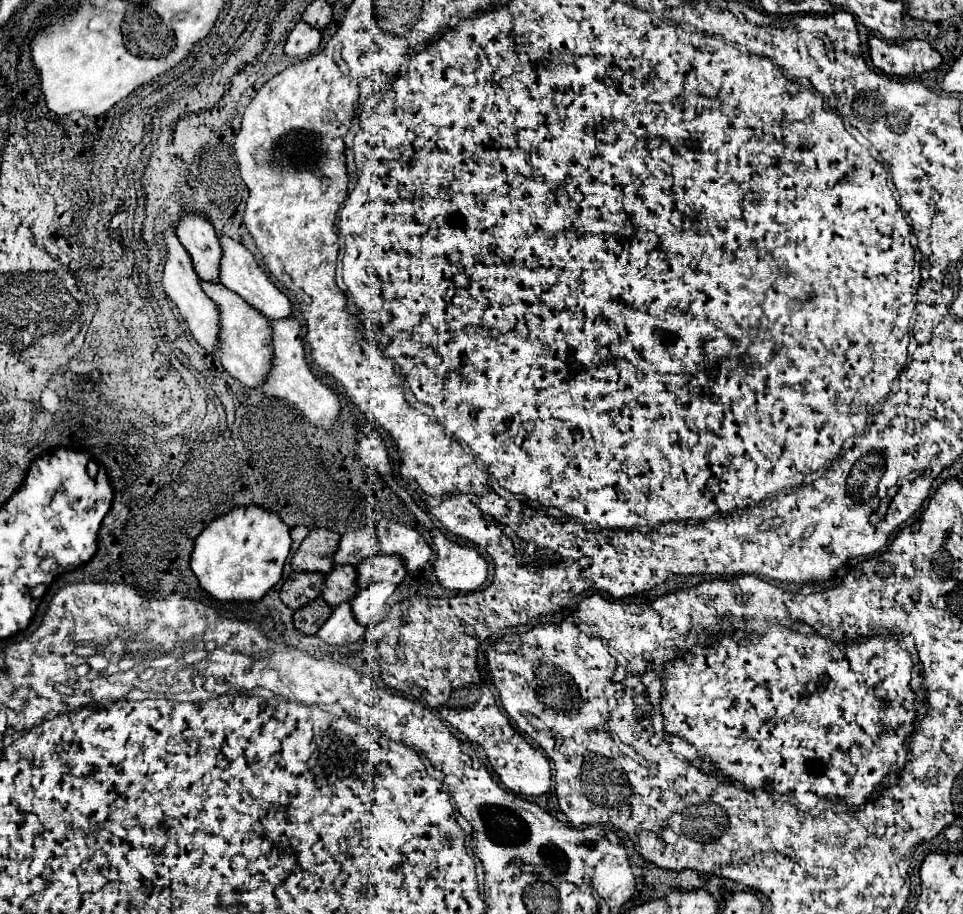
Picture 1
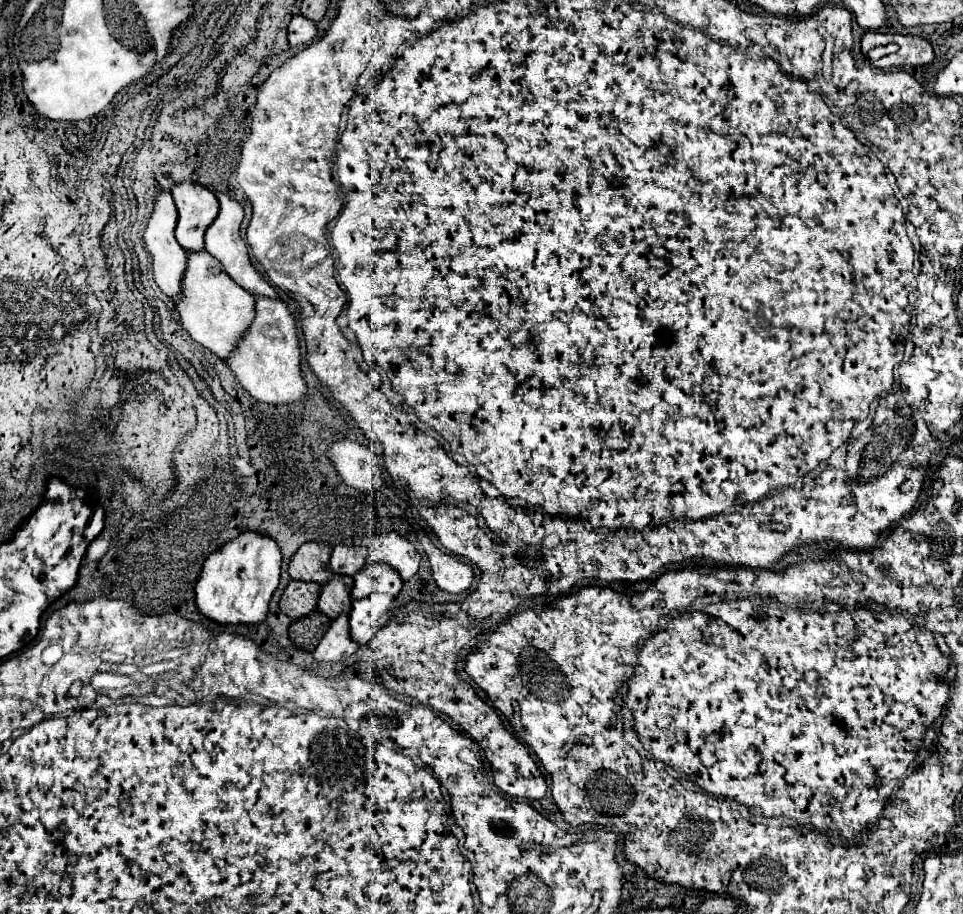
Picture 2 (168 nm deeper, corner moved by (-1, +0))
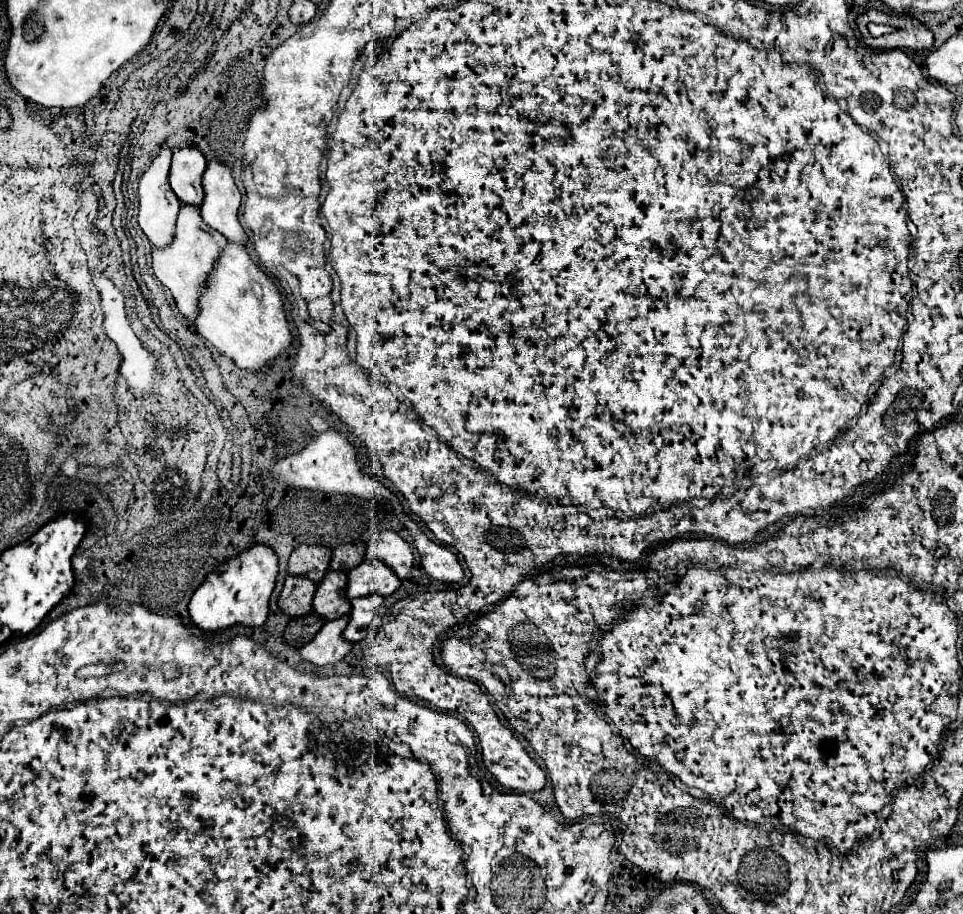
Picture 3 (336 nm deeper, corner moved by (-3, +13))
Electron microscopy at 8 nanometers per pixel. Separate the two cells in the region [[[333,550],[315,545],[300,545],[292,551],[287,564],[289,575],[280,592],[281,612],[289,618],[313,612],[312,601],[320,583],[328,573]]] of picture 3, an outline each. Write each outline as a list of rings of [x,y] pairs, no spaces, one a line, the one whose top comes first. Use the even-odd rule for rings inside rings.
[[[300,545],[292,551],[287,564],[289,575],[310,579],[317,584],[328,573],[333,550],[315,545]]]
[[[288,575],[279,596],[281,612],[289,618],[313,612],[312,601],[316,589],[317,584],[310,579]]]

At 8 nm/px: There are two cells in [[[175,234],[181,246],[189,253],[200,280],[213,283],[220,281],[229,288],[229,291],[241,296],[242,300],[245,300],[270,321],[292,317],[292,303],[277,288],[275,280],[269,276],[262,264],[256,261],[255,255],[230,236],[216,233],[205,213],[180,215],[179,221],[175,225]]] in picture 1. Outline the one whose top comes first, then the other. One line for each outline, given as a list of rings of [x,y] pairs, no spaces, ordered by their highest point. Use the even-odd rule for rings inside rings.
[[[205,213],[180,215],[175,225],[175,234],[181,246],[189,253],[199,279],[206,282],[219,282],[221,243]]]
[[[217,233],[221,243],[221,262],[219,268],[220,282],[241,296],[242,300],[250,304],[270,321],[292,317],[292,303],[279,288],[275,280],[269,276],[262,264],[256,261],[256,257],[243,244],[236,242],[230,236]]]

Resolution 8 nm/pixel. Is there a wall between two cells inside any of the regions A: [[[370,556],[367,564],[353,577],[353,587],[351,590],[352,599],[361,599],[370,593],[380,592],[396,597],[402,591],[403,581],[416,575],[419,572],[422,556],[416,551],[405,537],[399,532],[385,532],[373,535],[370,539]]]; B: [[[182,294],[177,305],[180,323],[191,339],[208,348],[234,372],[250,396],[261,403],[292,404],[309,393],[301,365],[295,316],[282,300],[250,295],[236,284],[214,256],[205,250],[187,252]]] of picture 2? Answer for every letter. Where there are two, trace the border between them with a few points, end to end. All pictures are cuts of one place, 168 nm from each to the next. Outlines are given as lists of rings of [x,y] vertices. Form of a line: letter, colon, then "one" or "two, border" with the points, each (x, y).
A: two, border (376, 562), (381, 561), (391, 565), (403, 580)
B: two, border (253, 296), (255, 306), (254, 317), (243, 336), (236, 343), (227, 361)

